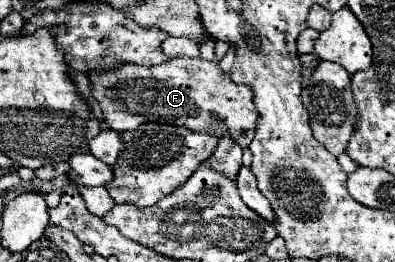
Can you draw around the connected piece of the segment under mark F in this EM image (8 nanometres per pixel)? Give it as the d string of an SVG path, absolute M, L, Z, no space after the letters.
M173 57L171 61L155 67L125 63L115 71L89 71L87 77L91 81L91 93L103 111L103 121L115 131L137 129L141 123L155 121L155 123L171 123L187 129L213 131L219 137L223 133L229 133L235 139L235 143L239 143L241 147L247 147L253 139L255 121L257 121L257 111L253 107L253 91L251 87L235 85L215 61L205 61L201 57Z

